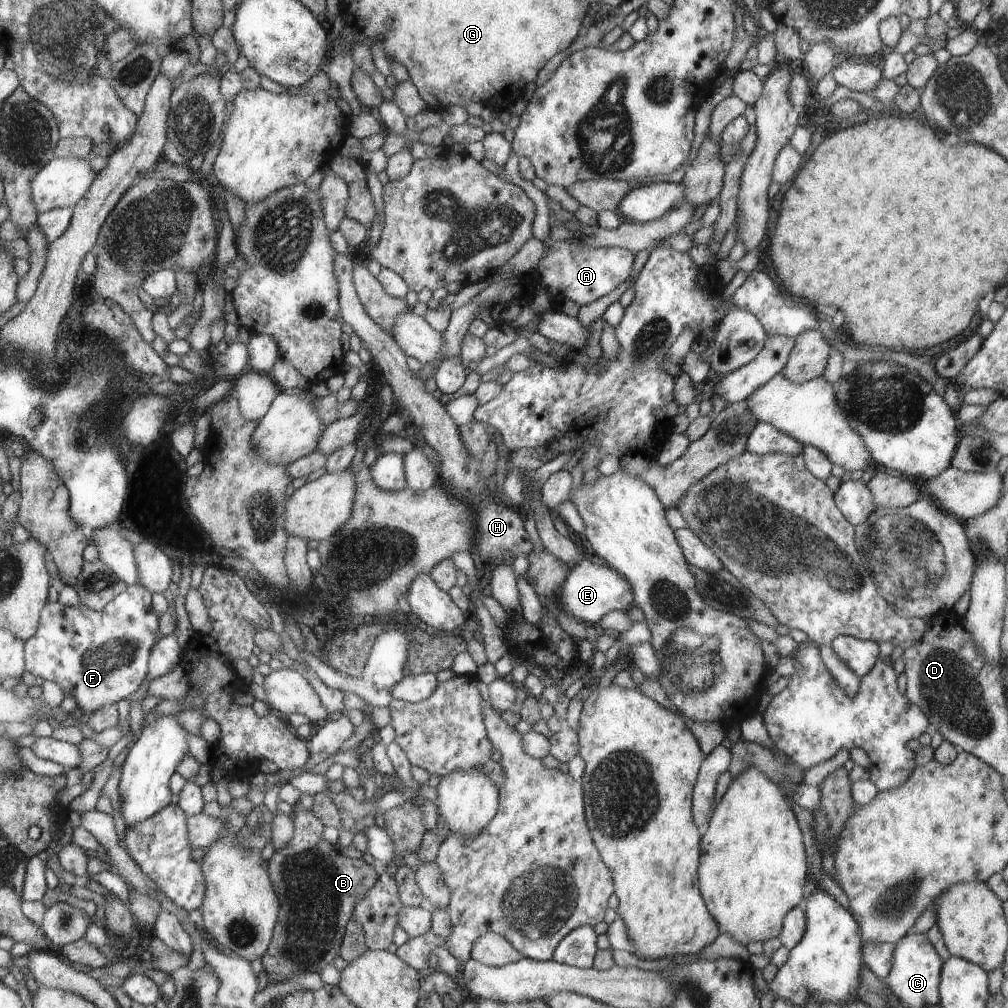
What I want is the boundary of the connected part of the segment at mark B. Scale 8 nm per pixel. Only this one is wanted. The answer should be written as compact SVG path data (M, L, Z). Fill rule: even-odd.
M301 804L294 805L292 816L295 826L294 836L286 848L275 851L270 858L270 880L280 899L280 912L276 921L272 942L262 958L263 974L269 978L268 983L286 982L295 973L320 974L328 964L333 964L339 956L341 942L345 938L345 928L353 918L357 902L377 881L379 868L368 865L363 859L346 858L332 844L322 840L324 823L310 810L304 810Z

